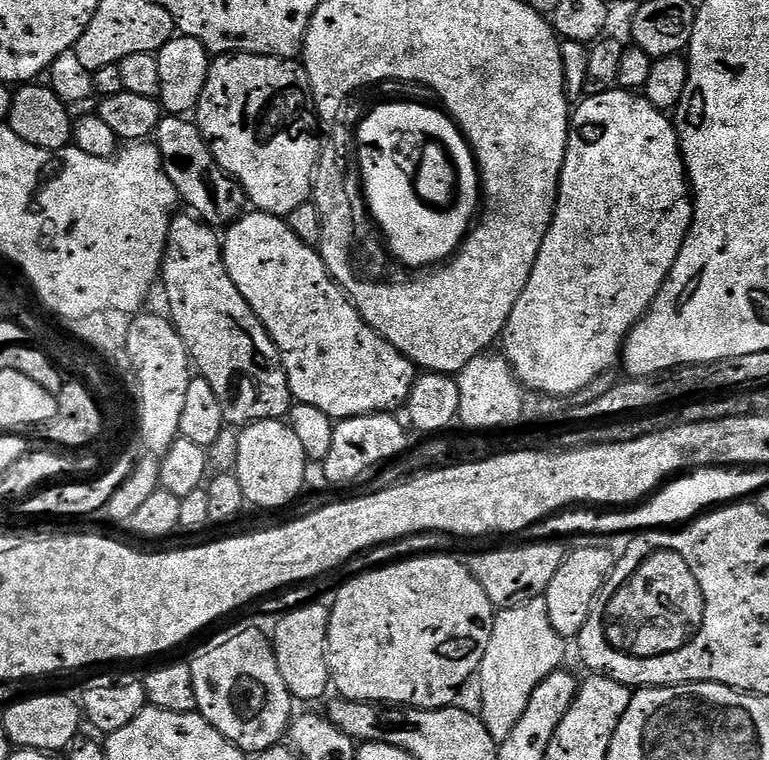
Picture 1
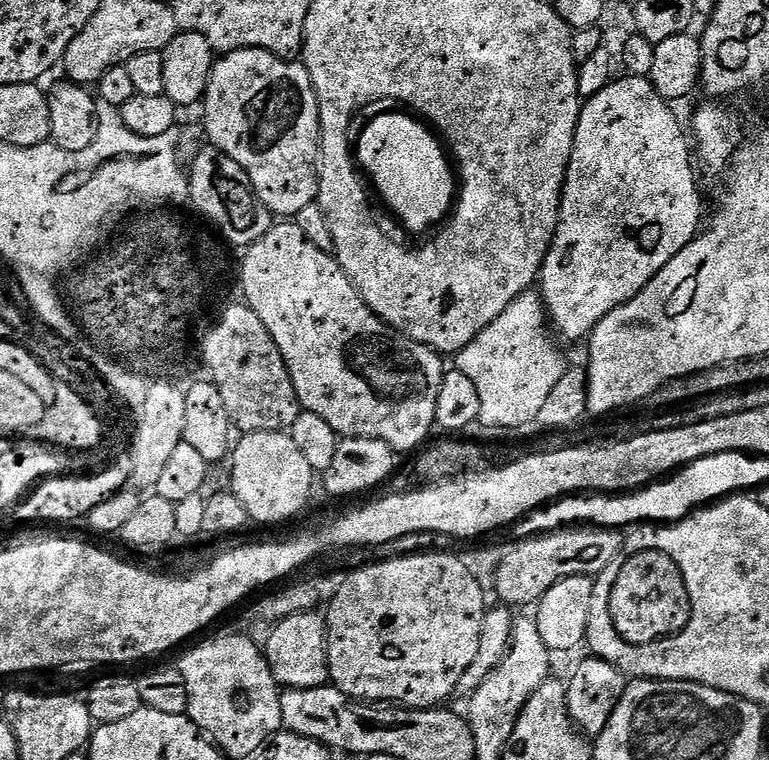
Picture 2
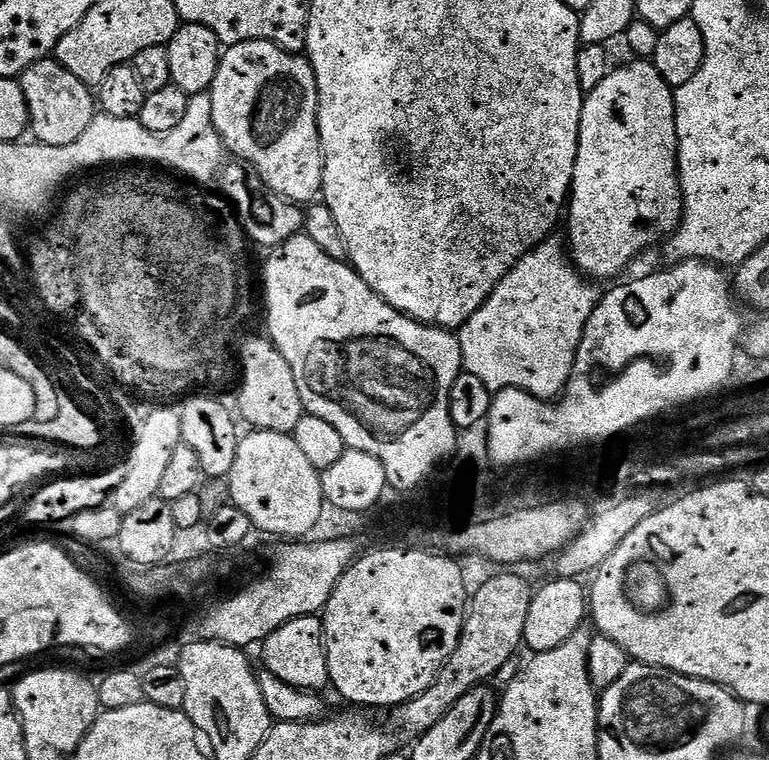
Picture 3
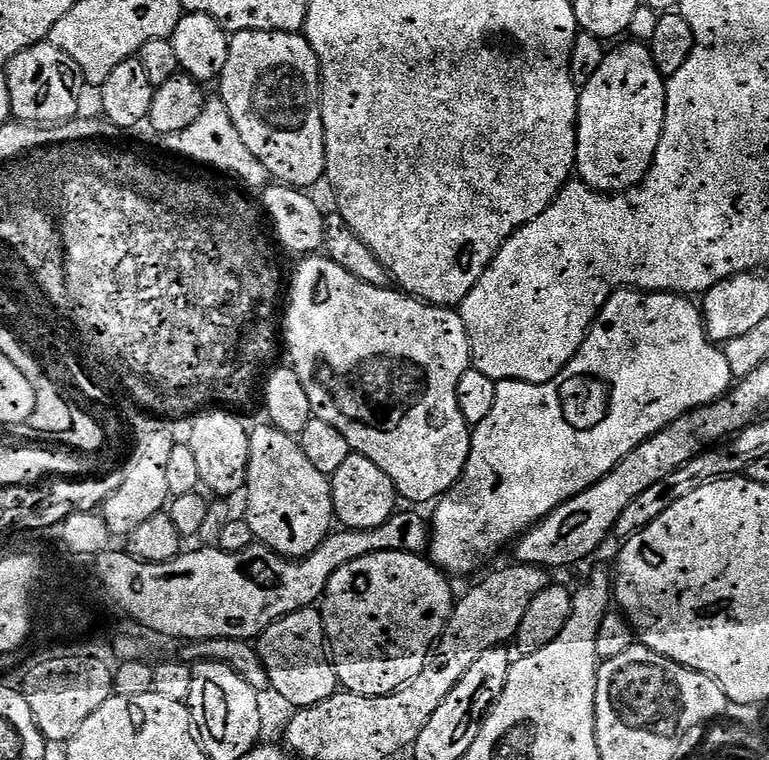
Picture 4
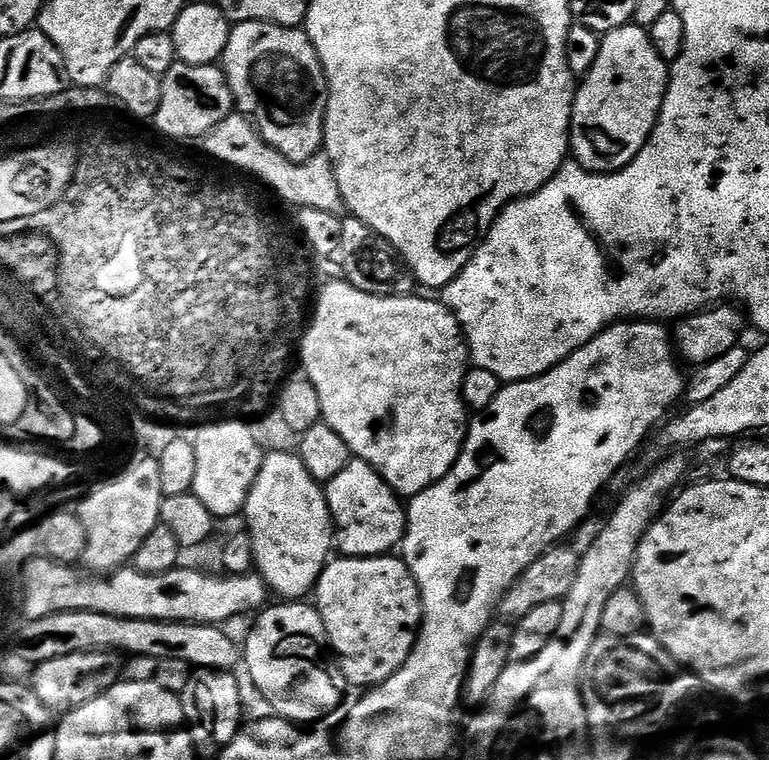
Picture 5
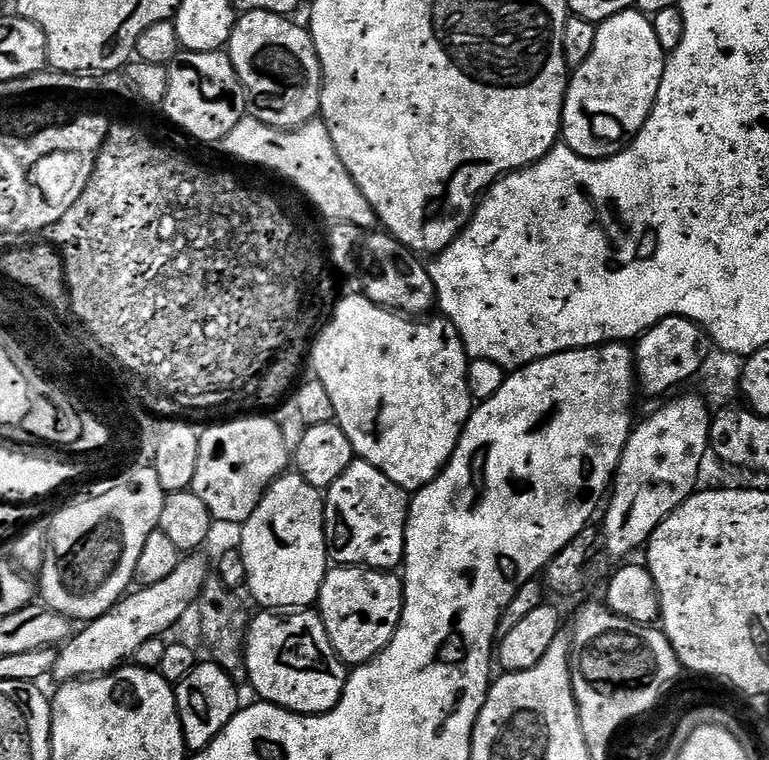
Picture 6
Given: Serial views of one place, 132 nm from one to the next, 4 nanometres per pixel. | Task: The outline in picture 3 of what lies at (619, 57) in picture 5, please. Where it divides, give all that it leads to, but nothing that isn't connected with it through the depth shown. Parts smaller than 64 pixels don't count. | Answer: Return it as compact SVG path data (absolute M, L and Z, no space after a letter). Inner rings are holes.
M636 58L631 62L633 64L624 64L621 68L613 67L608 76L602 78L598 90L585 95L578 158L574 166L570 199L566 204L566 247L573 264L596 282L618 275L647 248L667 241L680 227L680 219L684 216L680 171L676 161L678 134L674 89L664 81L662 74L658 74L655 64L644 58Z

